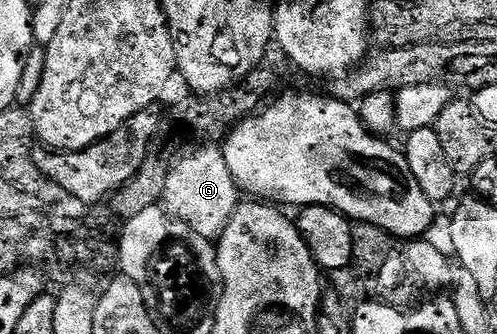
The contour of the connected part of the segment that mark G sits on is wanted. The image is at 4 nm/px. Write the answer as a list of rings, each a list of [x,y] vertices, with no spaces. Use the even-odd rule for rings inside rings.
[[[216,145],[201,147],[203,148],[179,162],[177,160],[171,166],[160,203],[170,218],[188,225],[200,236],[214,239],[221,234],[227,221],[234,215],[240,202],[240,192],[228,172],[221,148]]]

